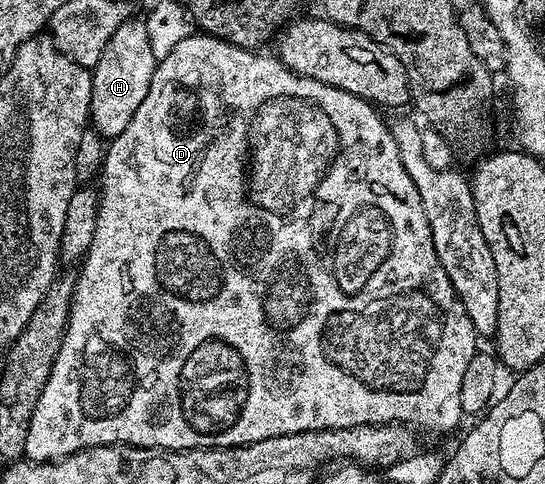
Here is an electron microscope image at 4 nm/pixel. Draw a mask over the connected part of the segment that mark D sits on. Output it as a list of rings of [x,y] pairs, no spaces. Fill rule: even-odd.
[[[193,34],[182,38],[182,42],[178,42],[178,46],[174,46],[174,50],[170,54],[166,54],[166,58],[158,61],[154,70],[154,78],[150,82],[150,90],[146,94],[146,98],[142,98],[142,106],[138,106],[134,118],[130,118],[130,126],[126,126],[126,130],[122,130],[122,134],[111,137],[104,154],[104,166],[100,169],[98,177],[98,191],[100,193],[98,227],[94,229],[94,242],[90,242],[90,250],[78,268],[76,289],[72,295],[72,305],[68,315],[68,325],[62,338],[62,346],[54,358],[54,366],[50,370],[50,378],[42,390],[42,398],[38,398],[38,406],[34,406],[34,414],[30,418],[30,434],[26,434],[26,450],[24,451],[24,456],[27,459],[38,463],[46,463],[60,460],[64,456],[81,451],[83,448],[100,447],[103,444],[130,444],[134,447],[142,448],[169,448],[175,452],[181,452],[184,448],[237,448],[243,444],[262,442],[266,438],[274,438],[282,434],[298,434],[299,432],[313,432],[314,430],[326,430],[327,428],[349,428],[350,426],[362,426],[363,424],[406,424],[415,426],[417,429],[429,428],[432,432],[448,432],[451,428],[459,426],[460,419],[465,419],[466,414],[462,410],[462,374],[466,374],[466,365],[470,363],[470,358],[476,356],[478,337],[474,326],[470,322],[470,317],[466,314],[466,309],[462,307],[462,302],[446,274],[446,270],[442,270],[442,266],[438,262],[438,254],[434,250],[434,242],[432,241],[430,222],[426,222],[426,210],[422,210],[422,198],[418,198],[418,186],[414,186],[410,174],[406,172],[406,166],[402,166],[402,158],[398,154],[398,146],[392,137],[391,127],[386,123],[386,120],[384,124],[383,118],[379,116],[381,113],[368,101],[350,94],[346,90],[326,86],[326,82],[318,82],[314,78],[300,76],[297,72],[290,71],[275,55],[260,55],[264,54],[250,48],[240,48],[236,44],[231,44],[229,40],[219,40],[218,37],[207,34]],[[376,214],[390,214],[394,218],[392,220],[394,230],[396,230],[394,252],[392,252],[388,264],[384,266],[384,270],[394,272],[394,276],[390,278],[390,280],[394,280],[394,284],[372,286],[370,298],[348,298],[344,306],[340,306],[340,304],[334,304],[334,306],[360,310],[360,308],[364,308],[360,304],[360,300],[372,300],[370,304],[366,304],[366,308],[368,306],[390,306],[390,308],[370,308],[372,328],[376,328],[382,336],[372,336],[372,340],[368,338],[368,342],[360,342],[360,352],[356,352],[352,356],[344,354],[344,360],[332,362],[332,354],[326,356],[326,334],[328,334],[326,324],[328,324],[328,312],[332,310],[330,296],[326,296],[326,294],[328,294],[330,288],[334,290],[334,280],[340,280],[338,268],[332,268],[332,264],[338,266],[342,262],[342,258],[344,258],[344,236],[352,234],[352,244],[354,244],[354,236],[360,236],[360,228],[364,228],[360,224],[352,224],[352,220],[358,218],[358,216],[372,216],[372,230],[374,230]],[[306,270],[310,270],[310,276],[320,282],[320,284],[314,286],[314,294],[318,298],[316,304],[314,304],[316,310],[314,310],[314,316],[308,316],[304,320],[304,324],[298,326],[296,332],[290,332],[286,336],[288,338],[286,340],[282,330],[278,334],[278,302],[296,302],[296,296],[294,296],[296,272],[306,272]]]

